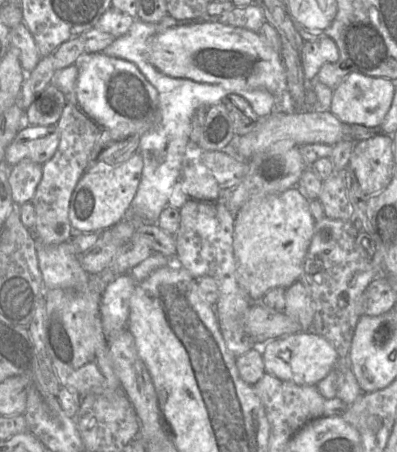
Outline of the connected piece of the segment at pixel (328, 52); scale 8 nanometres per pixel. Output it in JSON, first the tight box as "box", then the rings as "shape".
{"box":[300,38,339,82],"shape":[[[330,38],[305,41],[300,49],[304,77],[307,82],[316,79],[323,64],[335,62],[339,57],[338,48]]]}

